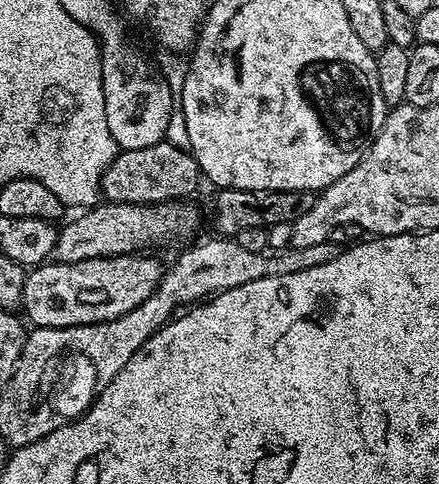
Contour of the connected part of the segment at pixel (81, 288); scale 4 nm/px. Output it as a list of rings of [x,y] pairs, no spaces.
[[[126,255],[124,257],[96,257],[79,263],[46,263],[30,268],[25,274],[25,286],[21,296],[24,316],[42,329],[71,327],[72,325],[94,325],[100,321],[119,319],[127,311],[135,311],[152,293],[157,292],[163,276],[163,265],[153,255]]]

